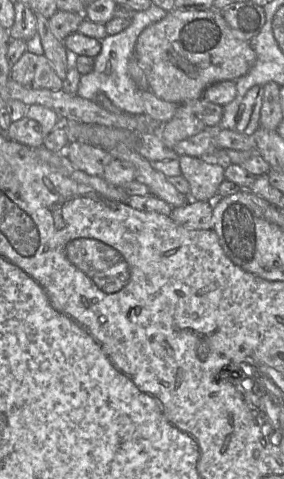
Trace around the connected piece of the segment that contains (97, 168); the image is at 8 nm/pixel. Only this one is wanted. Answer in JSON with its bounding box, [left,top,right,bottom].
[64,141,113,176]

